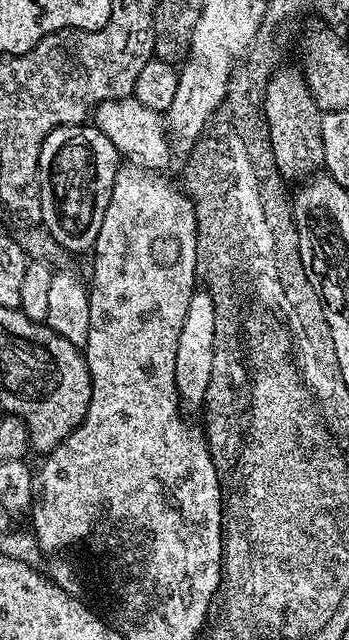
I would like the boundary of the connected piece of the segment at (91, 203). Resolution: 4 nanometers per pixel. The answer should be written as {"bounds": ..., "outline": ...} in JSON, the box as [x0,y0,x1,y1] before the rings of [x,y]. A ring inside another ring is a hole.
{"bounds":[38,125,118,252],"outline":[[[73,125],[71,127],[55,127],[46,137],[46,141],[40,150],[40,170],[38,178],[40,180],[40,219],[42,227],[52,235],[54,241],[58,245],[64,247],[65,252],[72,251],[88,251],[91,252],[96,245],[96,238],[102,229],[102,217],[106,217],[106,205],[110,205],[110,197],[112,196],[112,186],[114,185],[114,177],[118,166],[118,153],[114,149],[114,145],[110,141],[110,137],[98,130],[94,125]]]}

